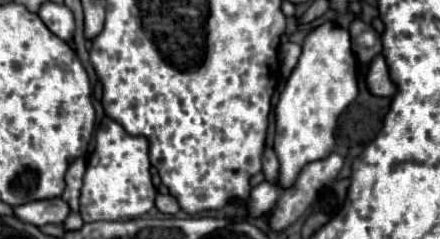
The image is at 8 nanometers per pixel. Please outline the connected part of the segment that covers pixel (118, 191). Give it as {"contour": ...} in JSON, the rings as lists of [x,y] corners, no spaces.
{"contour":[[[103,117],[95,135],[95,153],[89,159],[83,189],[81,189],[81,217],[85,223],[117,221],[145,215],[155,203],[155,187],[151,181],[149,141],[145,137],[129,135],[117,121]]]}

